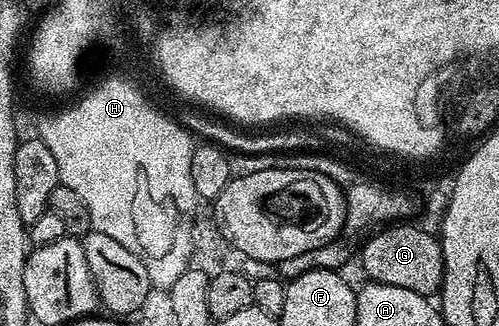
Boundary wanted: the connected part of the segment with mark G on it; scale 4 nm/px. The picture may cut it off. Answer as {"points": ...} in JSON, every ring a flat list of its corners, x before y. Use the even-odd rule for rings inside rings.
{"points":[[397,222,369,235,359,249,359,260,369,281,402,286,402,290,414,290,414,294,429,298,435,297,440,291,444,277,442,246,435,235,427,233,415,223]]}

